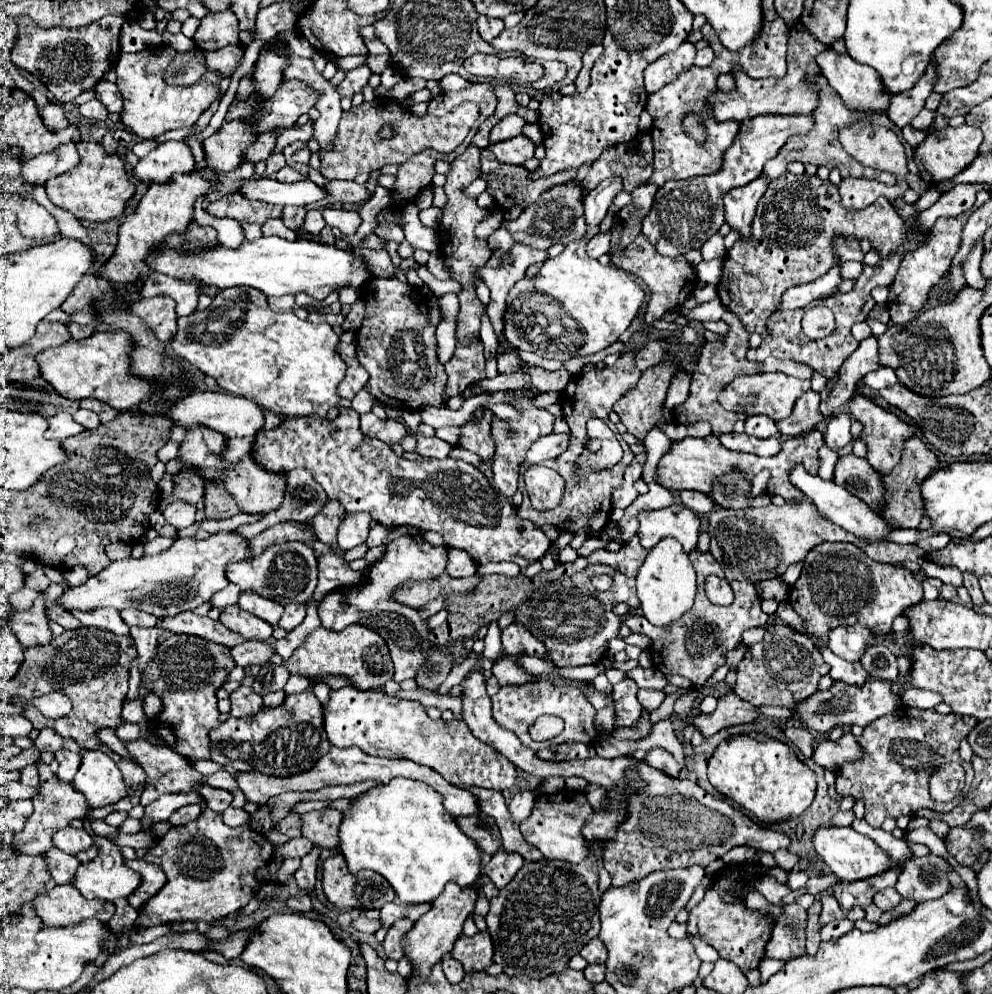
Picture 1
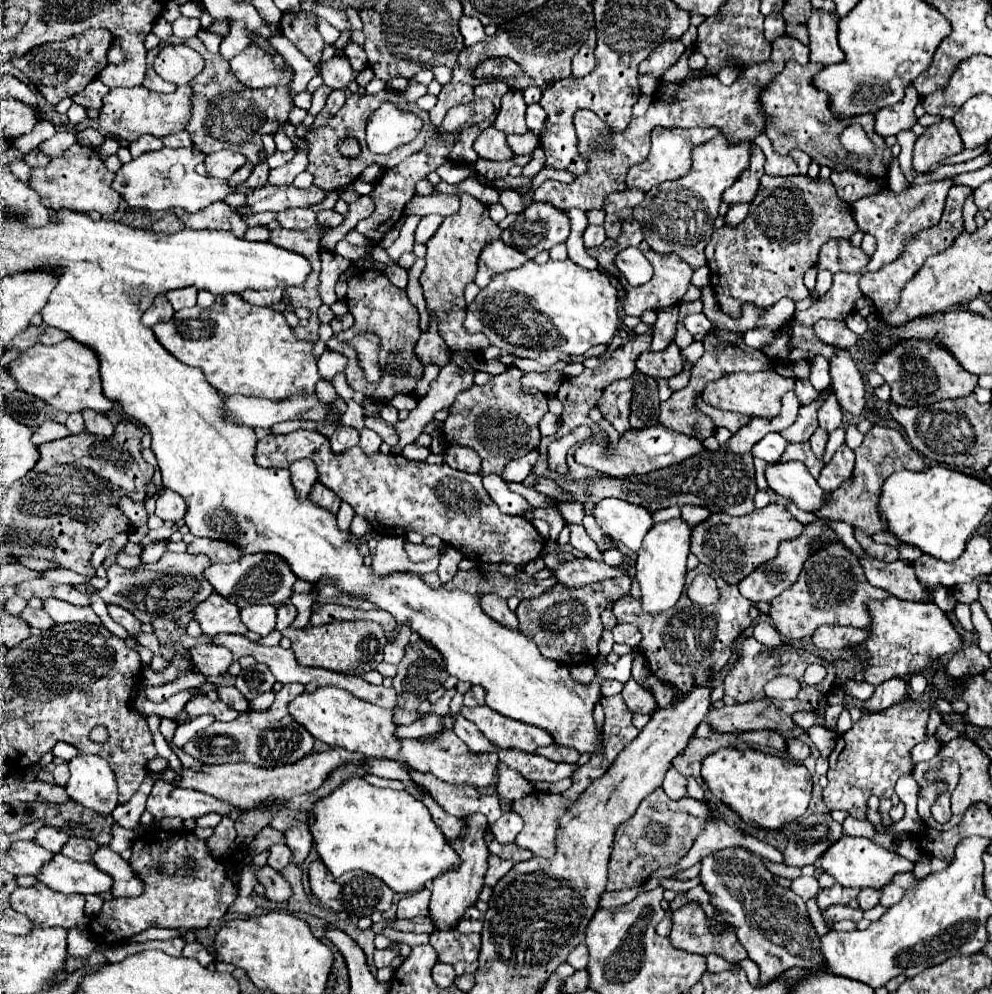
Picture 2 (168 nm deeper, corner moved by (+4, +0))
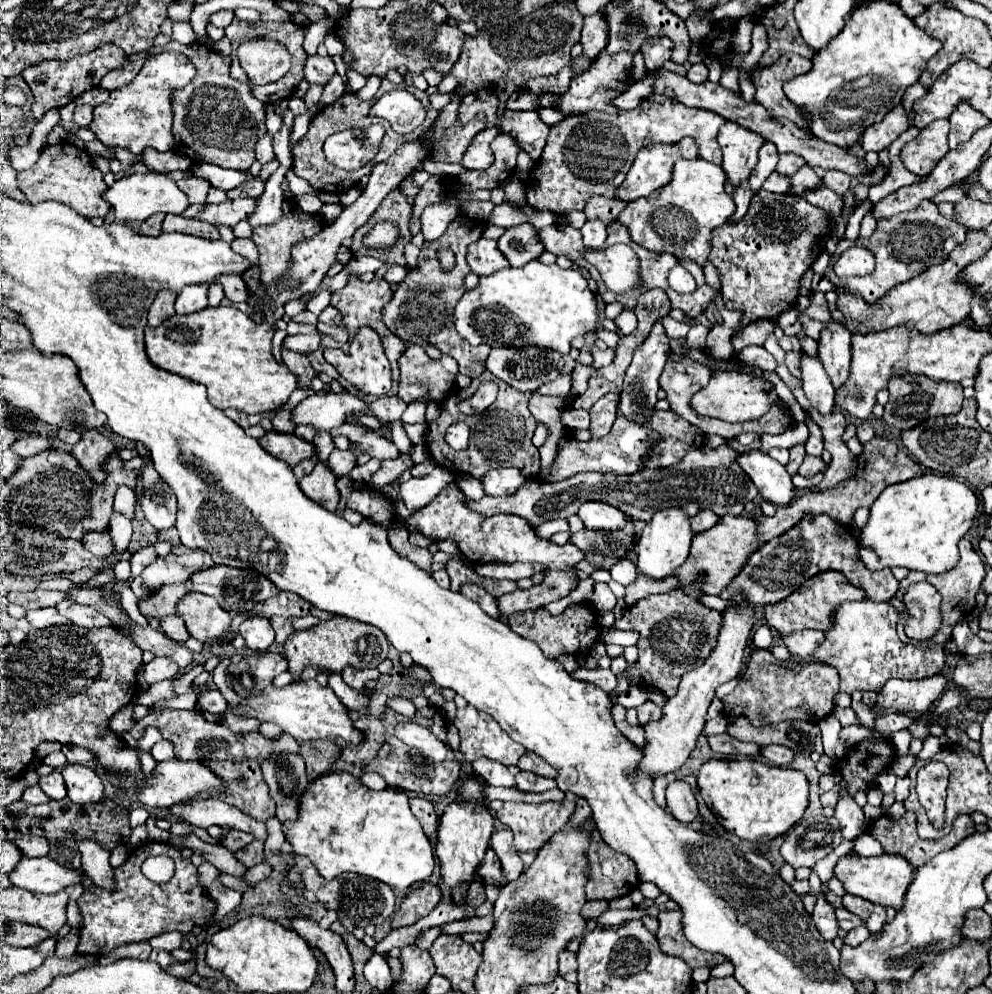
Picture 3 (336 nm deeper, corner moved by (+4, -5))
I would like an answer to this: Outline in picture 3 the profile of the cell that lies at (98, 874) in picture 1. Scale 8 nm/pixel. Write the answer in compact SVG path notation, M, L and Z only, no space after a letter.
M22 858L6 878L12 886L50 894L62 892L66 886L80 882L82 874L74 874L74 870L68 870L48 858Z

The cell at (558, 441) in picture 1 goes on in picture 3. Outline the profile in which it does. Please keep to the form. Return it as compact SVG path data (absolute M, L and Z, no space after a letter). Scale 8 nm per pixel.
M496 468L488 470L480 482L488 496L500 496L500 494L512 494L512 490L516 490L516 486L520 486L520 482L524 480L526 478L518 468Z

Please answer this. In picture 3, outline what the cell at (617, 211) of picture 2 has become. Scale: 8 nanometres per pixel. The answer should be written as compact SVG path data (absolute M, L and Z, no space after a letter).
M598 196L598 198L590 198L586 202L586 208L584 208L584 214L588 220L602 220L606 224L610 224L612 220L618 218L620 210L624 210L626 202L620 202L616 198L604 198L604 196Z

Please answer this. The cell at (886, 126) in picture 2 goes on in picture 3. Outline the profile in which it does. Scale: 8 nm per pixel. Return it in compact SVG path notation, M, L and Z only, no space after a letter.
M896 106L886 114L886 118L878 124L872 124L860 138L860 144L866 152L874 150L880 152L888 148L904 130L908 128L908 116L904 112L904 106Z

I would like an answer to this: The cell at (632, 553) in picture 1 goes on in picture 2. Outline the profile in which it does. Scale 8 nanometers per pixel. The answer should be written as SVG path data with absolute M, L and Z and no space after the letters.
M624 555L624 561L620 567L612 567L612 565L606 565L604 561L594 561L586 557L586 559L574 559L560 565L558 569L552 571L552 575L556 575L558 583L566 587L582 587L596 581L622 577L628 573L630 567L634 567L634 559L630 555Z

